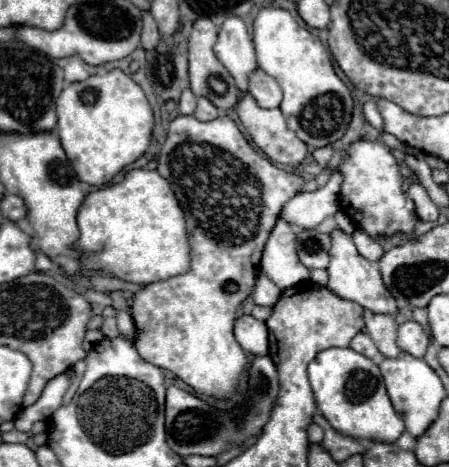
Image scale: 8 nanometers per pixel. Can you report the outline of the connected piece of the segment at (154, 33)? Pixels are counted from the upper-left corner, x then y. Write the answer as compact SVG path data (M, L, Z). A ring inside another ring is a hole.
M142 12L144 16L144 30L142 30L142 48L144 50L154 50L160 42L160 32L158 32L158 26L154 22L154 18L150 16L150 12Z

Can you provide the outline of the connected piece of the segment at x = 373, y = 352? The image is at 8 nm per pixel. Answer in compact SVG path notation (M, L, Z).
M360 332L360 334L356 334L356 336L352 338L350 348L356 350L356 352L360 352L360 354L364 354L364 356L368 356L368 358L378 356L378 348L376 348L374 342L370 340L370 336L364 334L364 332Z

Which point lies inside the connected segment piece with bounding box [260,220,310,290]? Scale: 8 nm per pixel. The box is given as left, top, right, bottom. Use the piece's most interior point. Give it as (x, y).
(280, 263)

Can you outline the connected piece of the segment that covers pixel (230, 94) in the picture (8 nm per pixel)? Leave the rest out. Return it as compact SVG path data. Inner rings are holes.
M196 20L194 30L188 40L188 62L190 62L190 88L196 96L206 96L214 106L220 110L228 110L238 102L240 90L236 88L230 72L220 64L220 60L214 56L214 44L216 44L218 28L210 20Z

